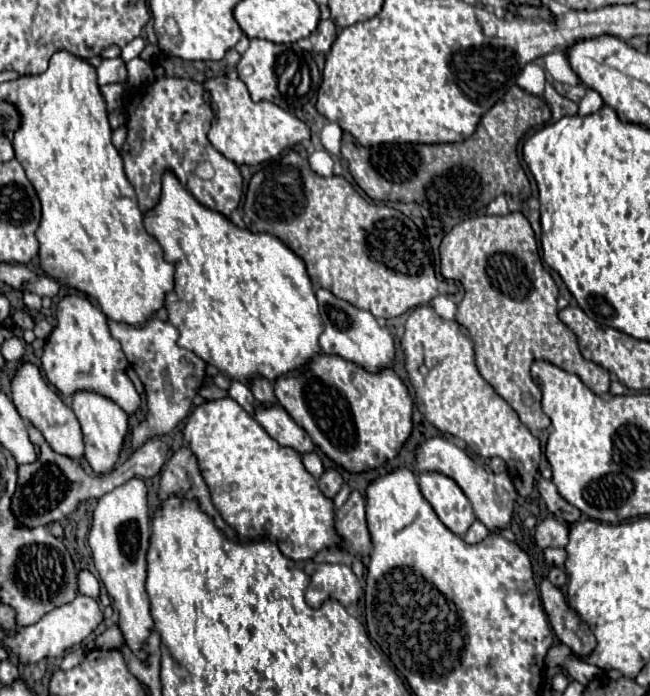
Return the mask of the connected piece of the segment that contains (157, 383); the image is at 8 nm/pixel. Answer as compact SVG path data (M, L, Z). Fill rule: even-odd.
M159 318L149 320L143 328L131 328L127 324L109 320L109 330L113 338L121 342L129 364L133 366L133 370L137 372L145 386L149 416L131 434L133 448L139 448L153 434L161 436L171 432L189 414L191 400L205 380L205 362L193 352L181 348L177 344L179 340L177 328L169 322L161 322Z

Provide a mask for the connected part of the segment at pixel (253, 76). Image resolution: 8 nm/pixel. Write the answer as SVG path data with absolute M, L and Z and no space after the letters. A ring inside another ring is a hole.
M253 40L253 44L255 46L249 46L237 64L239 78L249 88L253 102L269 100L283 110L289 110L287 100L277 90L277 76L273 70L277 56L285 52L285 46L277 46L267 40Z

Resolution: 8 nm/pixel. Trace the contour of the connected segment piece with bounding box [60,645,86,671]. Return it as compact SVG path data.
M82 646L73 647L65 654L60 669L66 671L77 666L84 660L85 655L86 651Z

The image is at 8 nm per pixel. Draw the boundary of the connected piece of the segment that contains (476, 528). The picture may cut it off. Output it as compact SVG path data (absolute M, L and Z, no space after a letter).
M475 520L473 522L473 526L467 530L467 534L463 536L463 540L467 542L467 544L479 544L481 540L485 540L489 536L489 532L487 532L487 528L479 522L479 520Z

